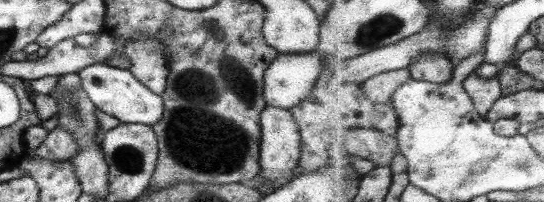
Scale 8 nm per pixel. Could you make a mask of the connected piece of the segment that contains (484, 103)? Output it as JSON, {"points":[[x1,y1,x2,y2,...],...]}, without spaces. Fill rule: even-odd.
{"points":[[472,72,464,82,465,90,472,96,476,110,485,117,492,111,496,101,503,96,503,88,497,77,484,79]]}

